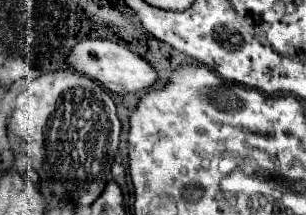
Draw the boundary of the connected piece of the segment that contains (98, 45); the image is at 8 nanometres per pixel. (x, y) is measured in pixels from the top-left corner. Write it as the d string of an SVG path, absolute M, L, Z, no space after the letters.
M83 39L81 43L75 45L75 49L71 51L67 61L69 61L69 67L77 69L79 73L87 75L95 83L103 85L105 89L109 89L117 95L145 91L151 85L155 85L159 79L157 69L151 63L147 63L143 57L135 55L127 47L121 47L121 45L117 45L113 41L105 41L105 39Z

